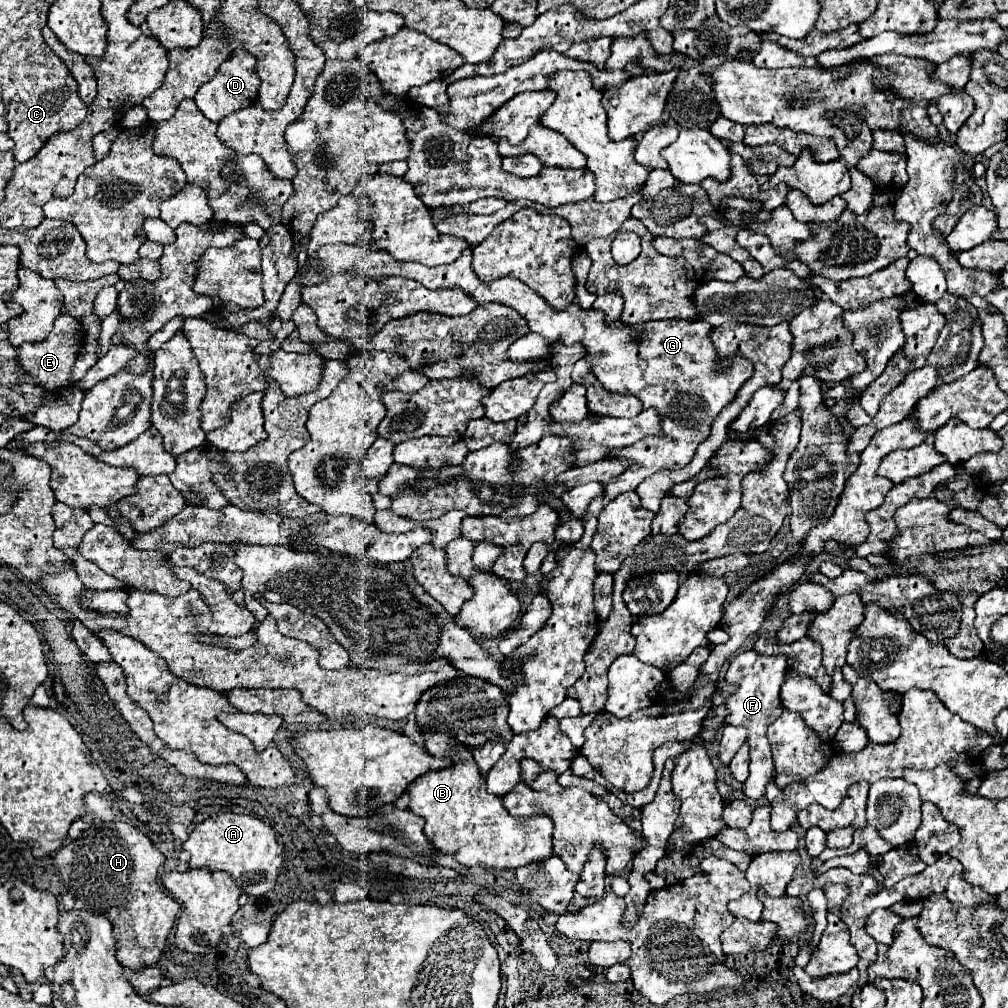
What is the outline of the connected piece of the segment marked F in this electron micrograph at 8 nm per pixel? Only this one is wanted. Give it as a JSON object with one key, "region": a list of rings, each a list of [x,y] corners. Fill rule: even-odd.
{"region":[[[747,650],[737,654],[725,672],[725,680],[735,686],[735,692],[727,696],[725,708],[727,708],[727,718],[725,724],[733,726],[743,726],[747,728],[747,744],[751,746],[751,774],[743,784],[743,792],[751,800],[759,800],[765,794],[767,782],[775,774],[773,766],[773,756],[771,756],[771,746],[765,736],[767,726],[779,718],[783,712],[783,706],[779,702],[779,688],[787,672],[787,656],[765,656],[757,654],[755,650]]]}

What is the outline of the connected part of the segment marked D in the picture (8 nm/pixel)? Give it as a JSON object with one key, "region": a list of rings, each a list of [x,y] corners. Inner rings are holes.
{"region":[[[235,48],[231,52],[231,56],[219,66],[215,78],[211,78],[207,84],[203,84],[197,94],[195,94],[195,104],[199,106],[199,110],[213,120],[215,124],[219,124],[225,116],[229,116],[231,112],[239,110],[239,108],[247,108],[251,104],[255,104],[257,100],[257,88],[259,88],[259,76],[255,74],[255,56],[249,54],[245,48]]]}

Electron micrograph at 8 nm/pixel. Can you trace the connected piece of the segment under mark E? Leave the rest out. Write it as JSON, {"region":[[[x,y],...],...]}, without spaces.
{"region":[[[59,316],[55,320],[55,326],[51,334],[41,340],[41,342],[27,342],[21,348],[17,348],[17,358],[27,374],[31,374],[45,390],[55,390],[67,384],[71,368],[81,352],[81,342],[83,342],[83,330],[81,324],[71,318],[71,316]]]}

